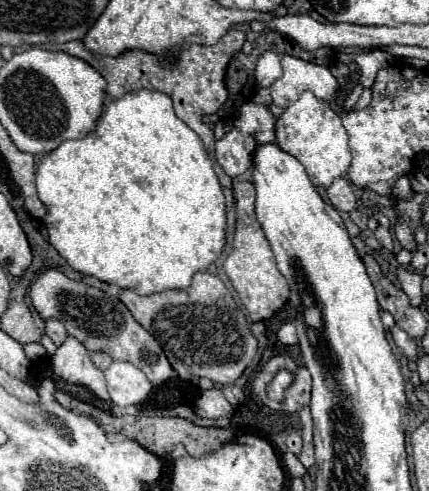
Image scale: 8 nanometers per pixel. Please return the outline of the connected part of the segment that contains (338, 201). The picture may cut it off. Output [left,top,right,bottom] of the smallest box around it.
[326,178,356,212]

